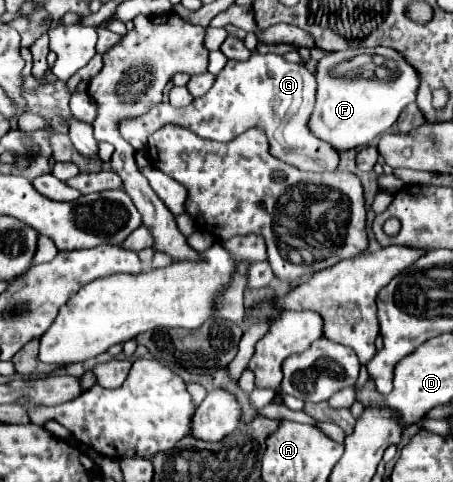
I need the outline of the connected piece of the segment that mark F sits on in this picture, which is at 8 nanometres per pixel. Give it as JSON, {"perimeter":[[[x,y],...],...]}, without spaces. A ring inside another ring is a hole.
{"perimeter":[[[365,48],[365,52],[383,54],[383,58],[393,58],[397,76],[393,80],[363,80],[363,78],[341,78],[333,76],[333,66],[341,60],[347,60],[345,52],[333,52],[321,58],[315,68],[317,78],[317,100],[313,114],[309,118],[309,130],[315,138],[331,144],[337,152],[353,150],[357,146],[371,144],[377,136],[389,130],[399,118],[401,110],[415,100],[419,88],[417,72],[391,48]]]}

